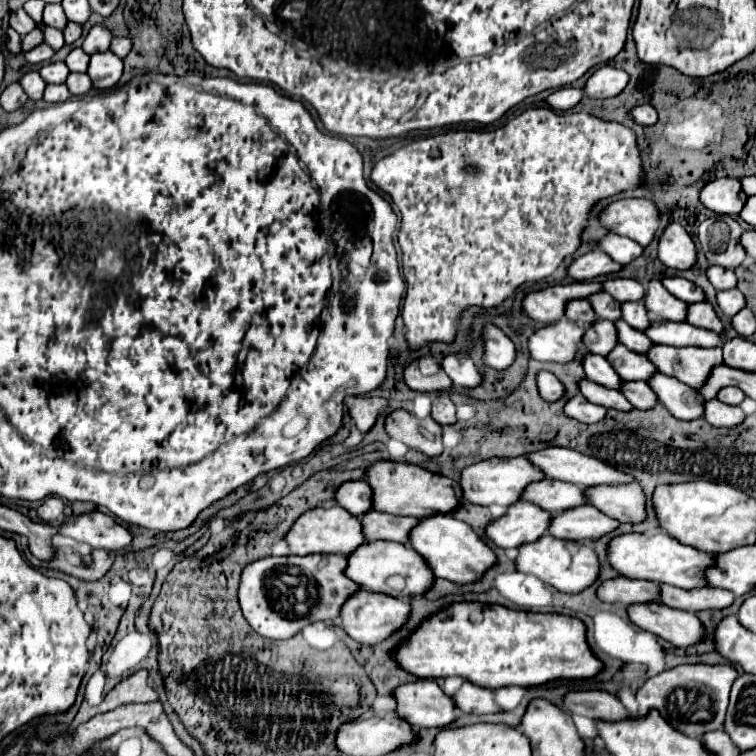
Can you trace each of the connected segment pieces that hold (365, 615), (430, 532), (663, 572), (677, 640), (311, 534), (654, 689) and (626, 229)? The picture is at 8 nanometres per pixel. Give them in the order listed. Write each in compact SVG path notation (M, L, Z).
M358 591L348 603L342 607L342 629L358 643L362 645L378 645L398 629L402 629L408 621L410 615L410 603L390 597L390 595L380 595L380 593L368 593L368 591Z
M440 515L436 519L424 519L420 527L412 529L412 547L428 559L428 565L434 569L436 577L448 579L458 585L478 583L488 569L492 569L498 559L488 543L464 521L454 519L452 515Z
M630 533L630 535L620 535L612 539L610 551L608 551L610 565L632 579L648 579L656 583L666 583L682 589L694 589L694 587L706 587L706 569L714 565L716 555L704 553L700 549L694 549L690 545L682 545L678 539L670 537L668 533Z
M648 603L628 607L628 615L636 627L654 633L674 647L686 649L706 639L706 627L694 613L688 611L672 609L660 603Z
M334 505L328 509L316 509L308 511L308 515L300 517L292 529L286 535L286 543L290 545L292 553L296 555L312 555L312 553L340 553L340 555L352 555L360 543L366 543L362 533L362 521L360 517L348 513L344 507Z
M678 665L656 677L650 677L638 689L638 715L646 717L650 709L656 709L674 729L696 739L724 725L730 689L736 677L738 671L734 665Z
M622 199L610 203L600 219L616 235L630 237L642 247L648 247L656 237L660 211L648 199Z

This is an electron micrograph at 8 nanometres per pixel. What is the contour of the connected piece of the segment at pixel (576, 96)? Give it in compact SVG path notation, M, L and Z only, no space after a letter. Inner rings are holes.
M562 87L548 97L548 105L560 111L574 109L580 101L582 101L582 89L576 89L576 87Z

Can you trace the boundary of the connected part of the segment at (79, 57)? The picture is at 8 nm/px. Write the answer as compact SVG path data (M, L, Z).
M74 49L66 57L66 65L68 65L70 71L86 71L88 63L90 63L90 57L82 49Z

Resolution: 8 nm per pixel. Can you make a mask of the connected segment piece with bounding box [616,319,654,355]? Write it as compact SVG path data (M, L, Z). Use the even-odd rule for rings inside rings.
M622 319L616 321L616 329L618 329L618 335L620 335L620 343L626 345L634 353L646 355L654 345L642 331L636 331L636 329L628 327L628 323L624 323Z

